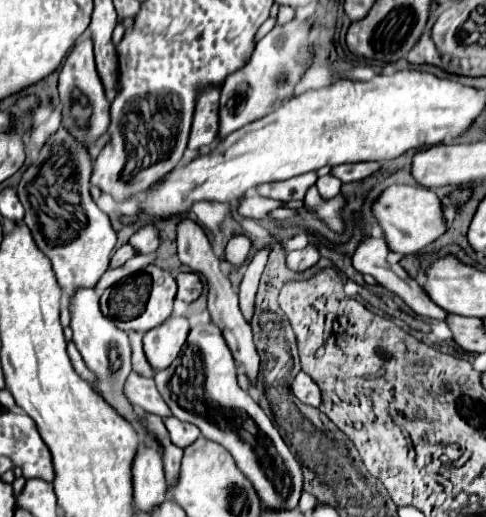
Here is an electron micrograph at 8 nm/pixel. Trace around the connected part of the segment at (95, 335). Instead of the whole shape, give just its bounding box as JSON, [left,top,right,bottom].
[69,289,145,427]

